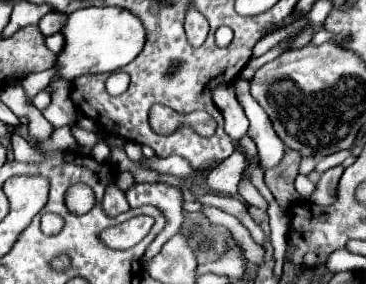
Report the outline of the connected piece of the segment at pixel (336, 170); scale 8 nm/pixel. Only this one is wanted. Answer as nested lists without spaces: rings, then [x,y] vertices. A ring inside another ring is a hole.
[[[342,165],[324,171],[320,181],[316,183],[314,193],[310,195],[310,201],[316,203],[316,205],[330,205],[334,201],[334,197],[336,197],[336,187],[338,187],[338,179],[340,179],[342,171],[344,171]]]

